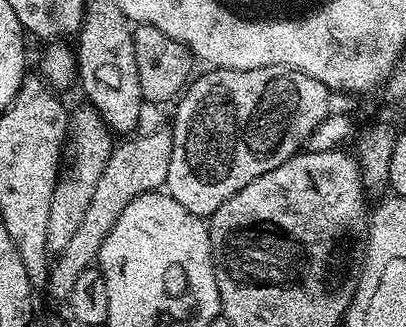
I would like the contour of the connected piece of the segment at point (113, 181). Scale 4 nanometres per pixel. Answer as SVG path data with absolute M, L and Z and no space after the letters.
M160 128L150 134L138 133L136 136L126 137L118 141L113 147L111 156L107 160L107 168L103 168L103 176L95 184L95 196L91 196L91 204L87 204L87 212L83 212L83 224L79 224L75 236L71 236L71 241L63 252L52 259L49 268L48 293L53 293L53 298L61 304L68 303L71 296L71 288L75 286L75 280L83 276L97 261L97 254L103 246L103 240L107 240L107 232L115 228L115 220L119 220L119 212L135 200L135 196L140 194L151 194L160 191L167 180L167 168L171 168L171 148L173 147L173 136L168 129Z

